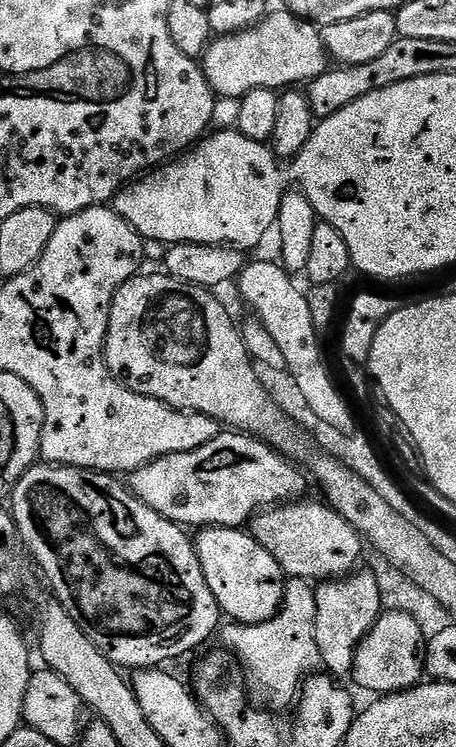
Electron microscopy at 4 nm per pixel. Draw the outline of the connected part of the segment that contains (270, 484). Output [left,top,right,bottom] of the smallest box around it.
[130,430,310,530]

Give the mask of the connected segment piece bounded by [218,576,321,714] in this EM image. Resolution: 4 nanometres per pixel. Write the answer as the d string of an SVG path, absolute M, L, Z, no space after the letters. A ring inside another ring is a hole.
M297 576L285 579L284 601L266 622L228 622L219 629L218 639L231 652L242 669L246 692L255 707L284 714L297 703L305 680L321 667L316 641L316 590L313 581Z

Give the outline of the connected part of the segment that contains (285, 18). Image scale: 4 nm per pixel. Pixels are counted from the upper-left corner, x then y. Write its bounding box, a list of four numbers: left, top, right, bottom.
[202,10,329,98]

